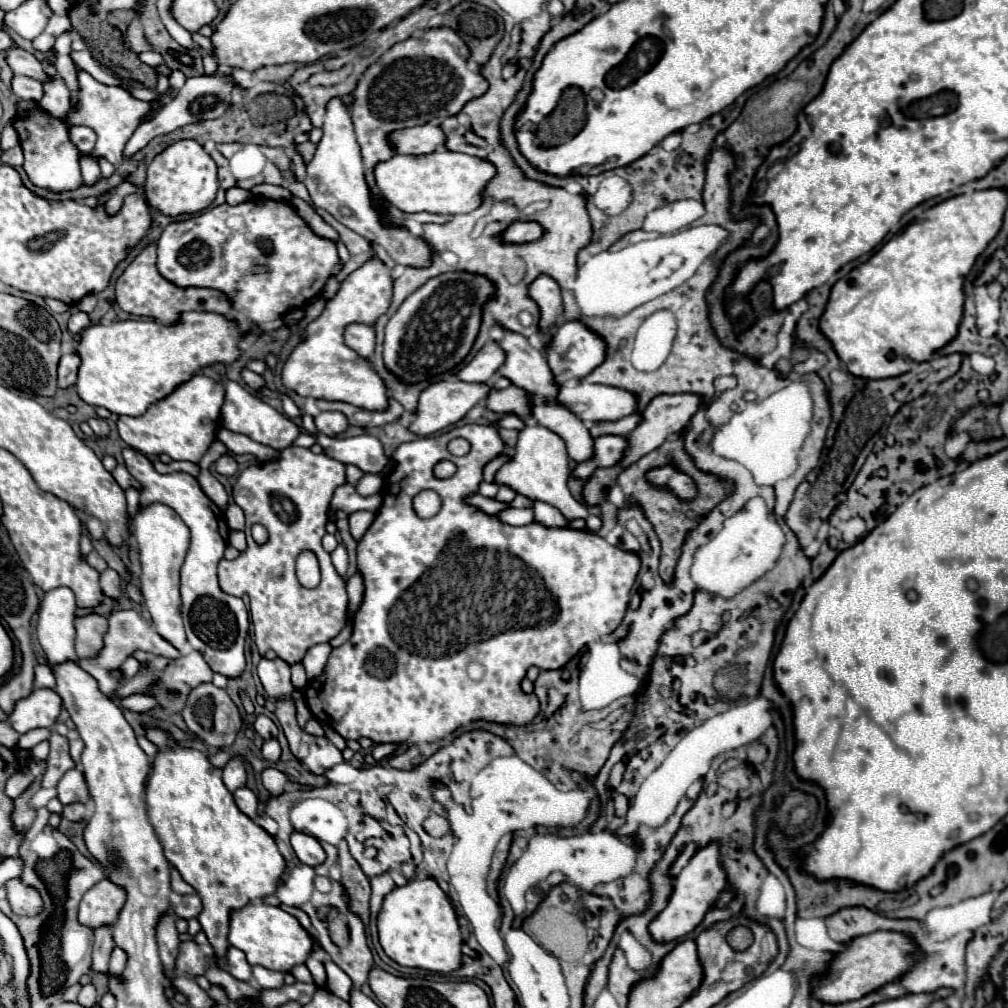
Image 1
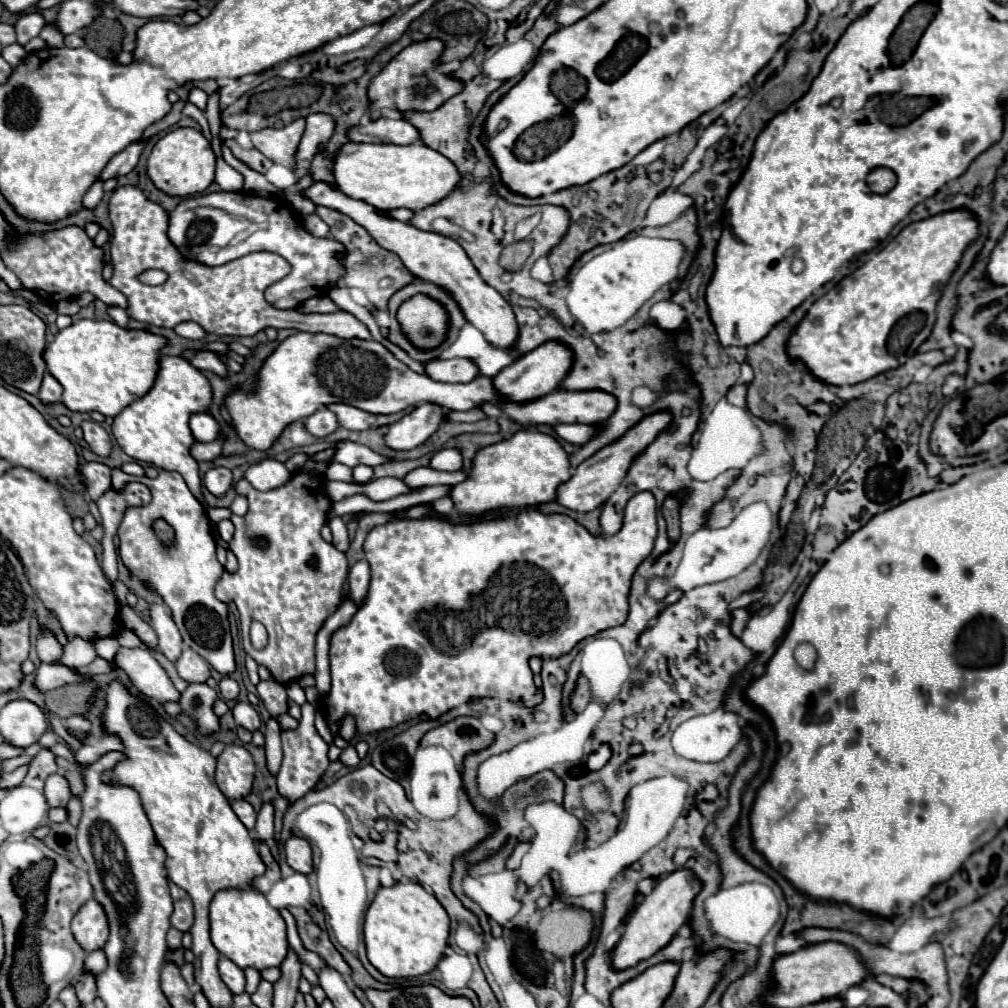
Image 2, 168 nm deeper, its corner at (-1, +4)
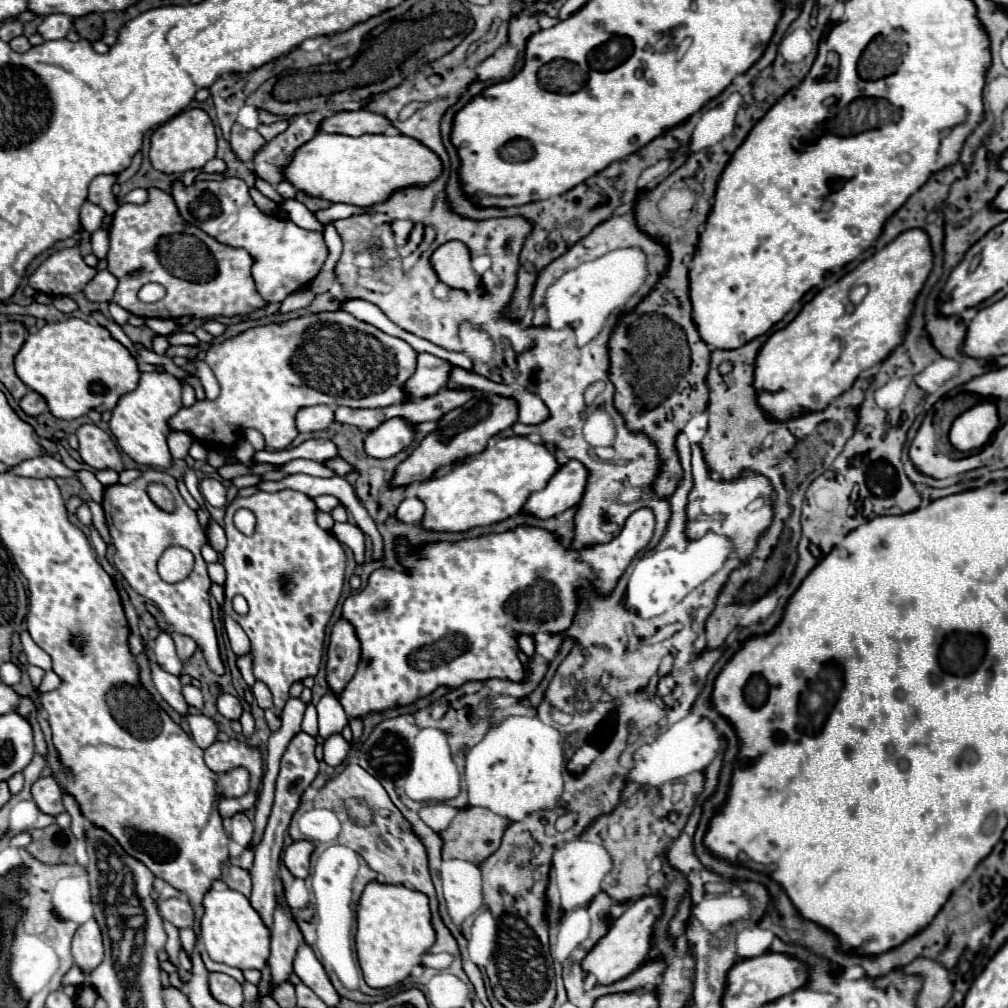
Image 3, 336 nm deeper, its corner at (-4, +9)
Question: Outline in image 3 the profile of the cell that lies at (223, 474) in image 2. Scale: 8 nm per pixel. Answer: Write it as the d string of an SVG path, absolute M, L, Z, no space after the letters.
M203 479L199 485L205 501L213 507L225 507L227 503L227 489L223 487L221 479Z

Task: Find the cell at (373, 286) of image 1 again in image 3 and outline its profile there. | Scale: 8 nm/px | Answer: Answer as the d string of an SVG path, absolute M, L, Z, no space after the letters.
M299 317L277 325L263 325L241 333L221 345L209 347L205 355L207 365L215 373L221 395L215 401L197 401L193 407L183 407L175 419L171 419L173 431L185 431L199 441L211 445L233 447L239 439L237 427L257 429L265 437L267 449L285 449L297 437L295 417L297 411L311 405L345 405L345 407L389 407L405 401L405 383L415 373L417 351L403 339L391 335L321 335L321 329L311 329L311 317Z

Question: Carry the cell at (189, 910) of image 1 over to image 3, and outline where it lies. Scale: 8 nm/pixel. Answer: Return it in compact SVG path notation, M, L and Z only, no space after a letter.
M161 899L159 901L159 911L165 921L173 923L175 927L193 927L193 909L187 901L183 899Z

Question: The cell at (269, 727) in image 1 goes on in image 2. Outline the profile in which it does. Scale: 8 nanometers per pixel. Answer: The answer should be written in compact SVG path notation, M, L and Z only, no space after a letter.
M236 702L236 706L232 708L232 716L234 716L238 726L242 726L242 728L246 728L250 732L254 732L254 730L258 730L262 726L256 710L248 702Z

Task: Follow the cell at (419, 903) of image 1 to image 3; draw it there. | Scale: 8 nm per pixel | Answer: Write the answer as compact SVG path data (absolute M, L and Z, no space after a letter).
M371 881L359 901L357 909L357 957L365 981L379 989L401 983L411 975L413 967L435 943L435 929L431 923L429 897L405 885L385 885Z

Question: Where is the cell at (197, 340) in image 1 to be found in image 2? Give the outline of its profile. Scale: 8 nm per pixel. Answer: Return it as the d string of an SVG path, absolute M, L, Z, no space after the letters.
M78 320L46 344L44 364L46 372L62 384L62 404L68 410L116 416L152 388L164 344L162 336L144 330L124 330L110 320Z

